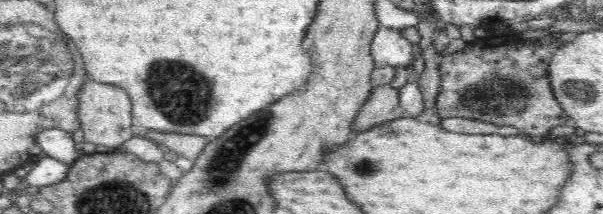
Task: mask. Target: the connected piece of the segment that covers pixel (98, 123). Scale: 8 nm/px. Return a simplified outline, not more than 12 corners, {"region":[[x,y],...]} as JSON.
{"region":[[81,85],[85,142],[115,149],[133,137],[133,103],[120,86]]}

